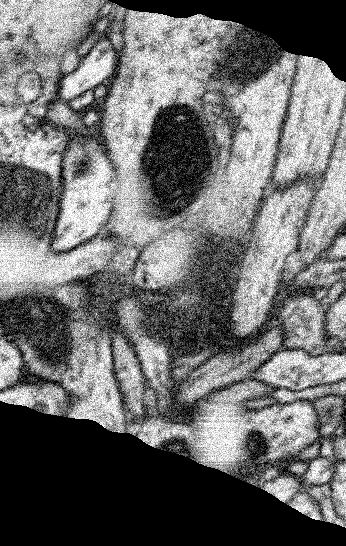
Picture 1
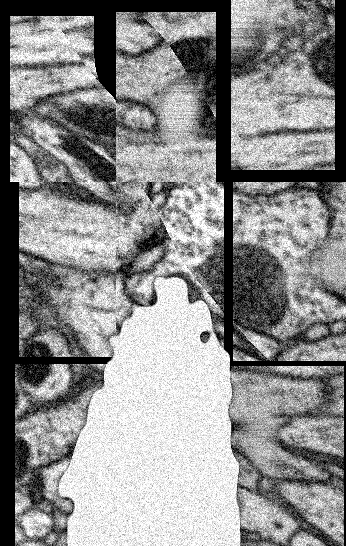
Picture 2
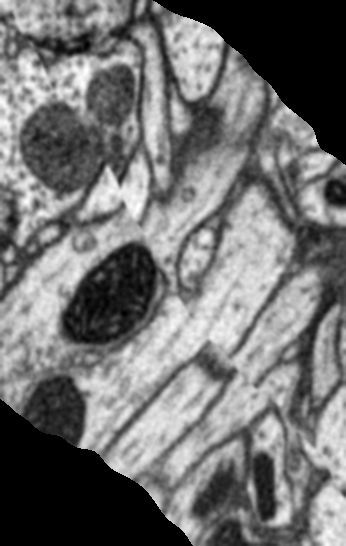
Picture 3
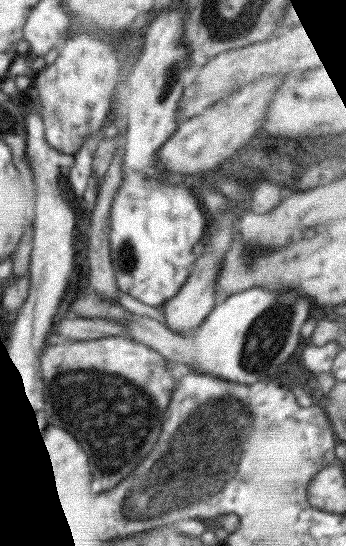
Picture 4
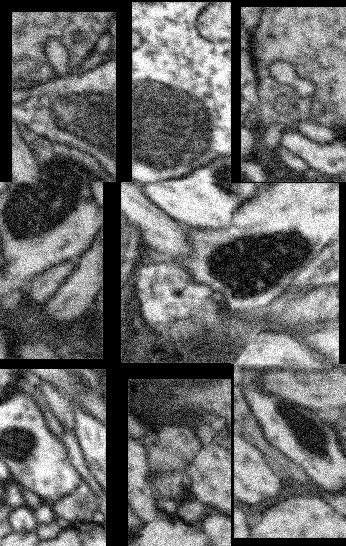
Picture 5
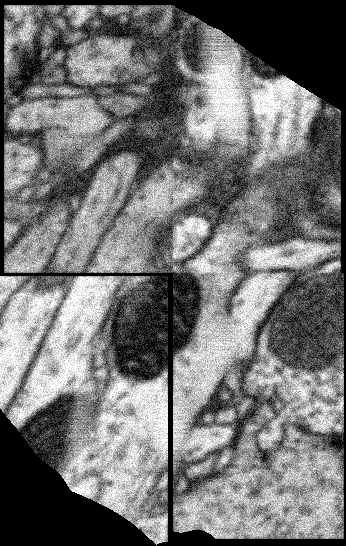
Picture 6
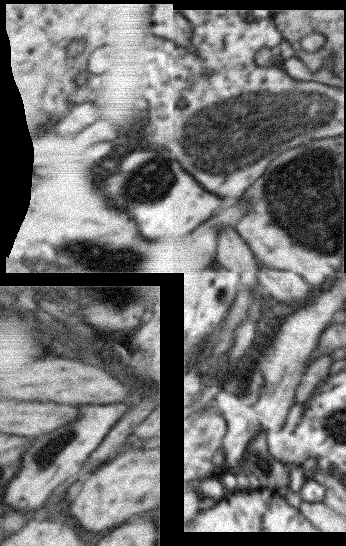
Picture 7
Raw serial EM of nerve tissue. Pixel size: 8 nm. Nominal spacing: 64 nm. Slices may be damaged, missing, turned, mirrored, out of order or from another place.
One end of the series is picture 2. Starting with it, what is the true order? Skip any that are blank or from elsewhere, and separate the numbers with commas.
2, 3, 6, 1, 5, 7, 4

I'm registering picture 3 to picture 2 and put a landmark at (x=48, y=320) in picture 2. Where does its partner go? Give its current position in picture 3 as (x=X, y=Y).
(x=301, y=179)

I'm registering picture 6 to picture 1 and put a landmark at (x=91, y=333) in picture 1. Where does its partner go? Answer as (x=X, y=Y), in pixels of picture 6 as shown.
(x=270, y=189)

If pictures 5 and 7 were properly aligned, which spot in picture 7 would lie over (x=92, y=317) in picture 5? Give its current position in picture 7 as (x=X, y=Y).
(x=266, y=304)

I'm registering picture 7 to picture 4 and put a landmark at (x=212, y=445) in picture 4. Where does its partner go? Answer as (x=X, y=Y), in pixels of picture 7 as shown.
(x=233, y=131)

